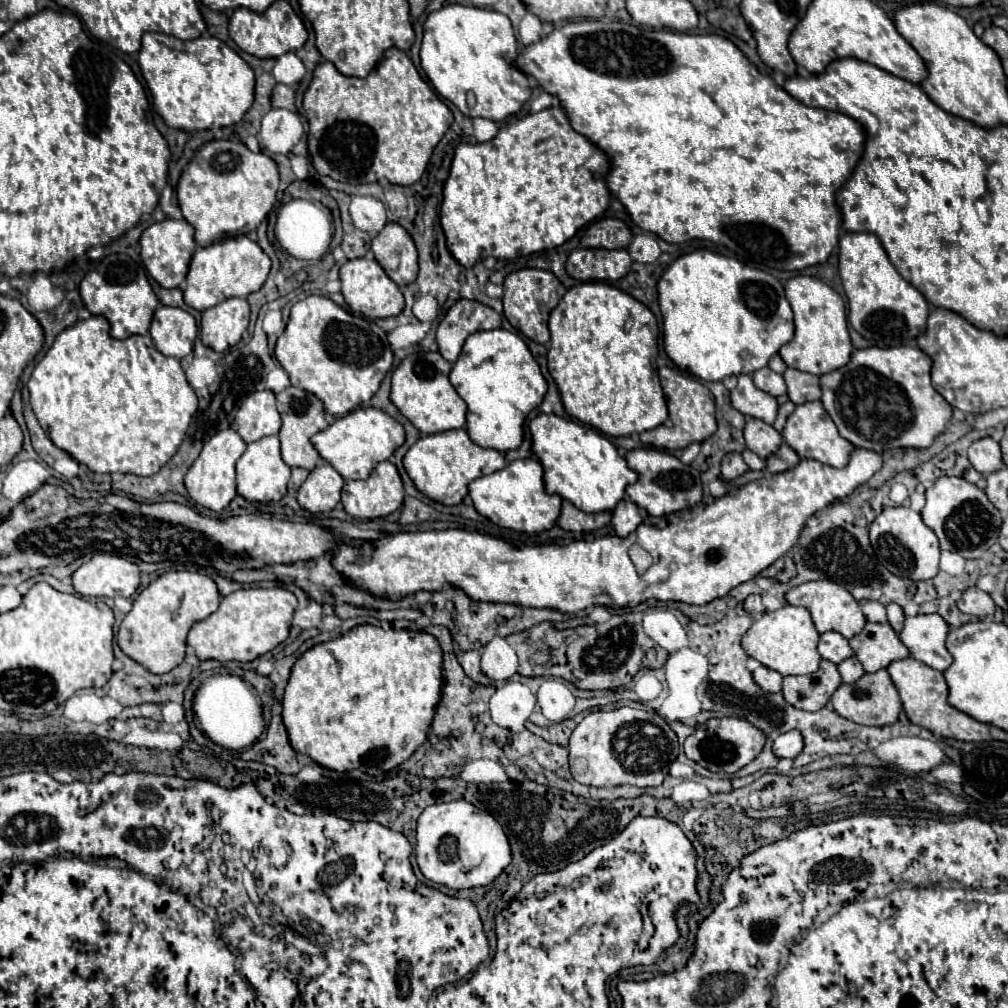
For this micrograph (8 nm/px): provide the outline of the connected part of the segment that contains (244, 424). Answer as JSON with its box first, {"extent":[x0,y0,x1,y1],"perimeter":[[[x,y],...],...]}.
{"extent":[236,390,280,444],"perimeter":[[[262,390],[250,394],[236,414],[236,426],[238,434],[246,444],[256,442],[270,434],[278,434],[280,414],[276,410],[274,392]]]}

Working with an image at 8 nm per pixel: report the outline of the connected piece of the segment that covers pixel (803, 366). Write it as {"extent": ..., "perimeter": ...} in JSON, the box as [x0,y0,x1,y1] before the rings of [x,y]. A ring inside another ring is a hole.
{"extent":[780,276,854,376],"perimeter":[[[794,276],[786,284],[786,298],[794,310],[796,334],[794,338],[780,348],[782,360],[796,370],[810,372],[816,376],[838,370],[850,362],[854,346],[848,334],[846,306],[840,294],[836,294],[828,284],[812,276]]]}

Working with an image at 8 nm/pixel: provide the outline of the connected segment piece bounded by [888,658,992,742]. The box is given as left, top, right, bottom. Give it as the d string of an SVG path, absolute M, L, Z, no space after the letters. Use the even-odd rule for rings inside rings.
M904 658L896 660L888 666L888 672L892 676L892 682L902 698L904 712L910 718L910 722L928 728L930 732L944 736L944 738L956 738L964 742L988 742L992 740L990 736L990 724L978 722L972 716L956 710L954 706L948 704L948 684L942 672L914 660L914 658ZM918 678L918 680L916 680Z

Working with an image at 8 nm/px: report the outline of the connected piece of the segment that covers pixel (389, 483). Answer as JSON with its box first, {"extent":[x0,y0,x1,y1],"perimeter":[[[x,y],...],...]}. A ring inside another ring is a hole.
{"extent":[342,462,404,518],"perimeter":[[[380,462],[368,480],[348,480],[342,488],[344,510],[354,518],[384,518],[404,500],[402,478],[392,462]]]}

